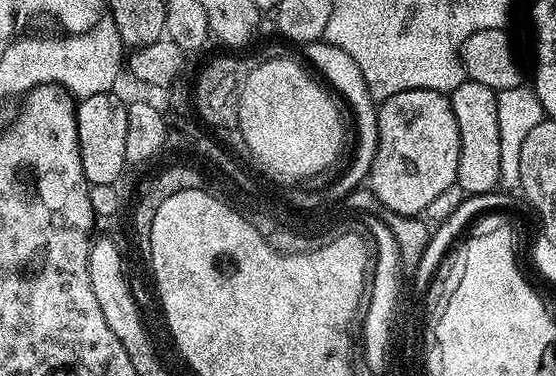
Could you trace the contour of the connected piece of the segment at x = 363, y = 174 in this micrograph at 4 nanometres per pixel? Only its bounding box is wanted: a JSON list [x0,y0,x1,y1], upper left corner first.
[303,40,378,184]

